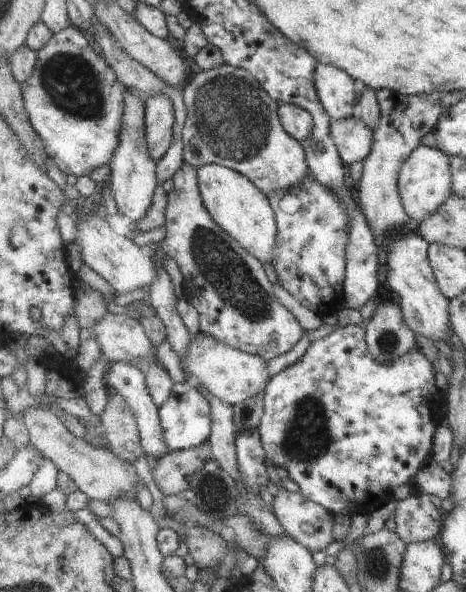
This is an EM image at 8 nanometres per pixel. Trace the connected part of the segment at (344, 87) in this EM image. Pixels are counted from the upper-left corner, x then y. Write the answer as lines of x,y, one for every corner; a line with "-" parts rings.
319,62
315,74
317,92
322,103
334,120
343,120
358,114
355,79
342,68

